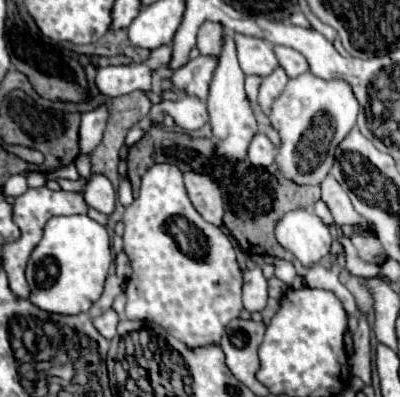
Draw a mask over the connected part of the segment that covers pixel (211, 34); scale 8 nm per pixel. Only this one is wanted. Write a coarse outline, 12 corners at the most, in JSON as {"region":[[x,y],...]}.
{"region":[[204,22],[198,30],[198,50],[218,56],[224,38],[222,24]]}

